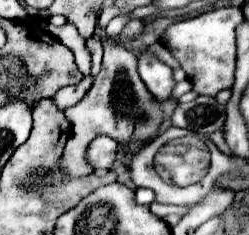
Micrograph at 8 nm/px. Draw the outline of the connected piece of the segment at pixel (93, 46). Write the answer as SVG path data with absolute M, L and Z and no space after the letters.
M90 38L86 42L86 50L92 56L92 72L98 72L100 70L100 62L102 62L102 44L100 44L100 40Z

